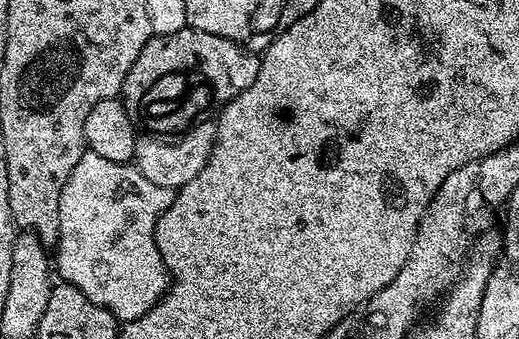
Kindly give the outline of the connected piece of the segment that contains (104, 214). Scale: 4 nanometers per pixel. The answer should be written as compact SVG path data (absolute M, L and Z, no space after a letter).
M86 150L82 158L78 158L78 166L74 166L58 198L54 268L59 279L82 290L90 302L110 310L117 321L142 318L142 314L160 303L170 283L168 267L162 262L162 254L156 245L156 223L160 215L172 205L173 195L173 189L154 186L150 178L142 178L142 174L131 163L110 162L110 158L102 158L102 154Z

